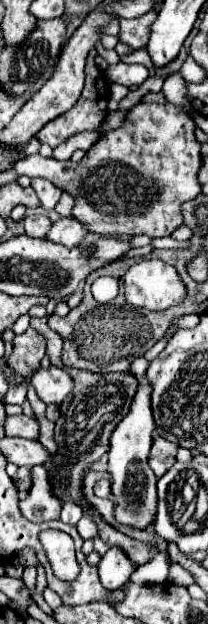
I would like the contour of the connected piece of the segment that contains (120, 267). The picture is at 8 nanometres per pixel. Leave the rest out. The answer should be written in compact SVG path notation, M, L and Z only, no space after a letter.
M126 258L126 260L122 260L122 262L114 262L114 264L110 264L110 266L102 268L102 270L98 270L98 276L108 274L108 276L118 278L120 284L122 284L122 278L124 278L124 274L126 274L126 270L128 270L130 266L132 266L132 258Z

